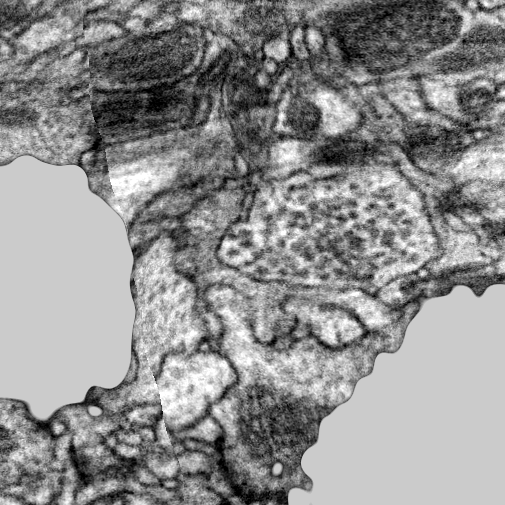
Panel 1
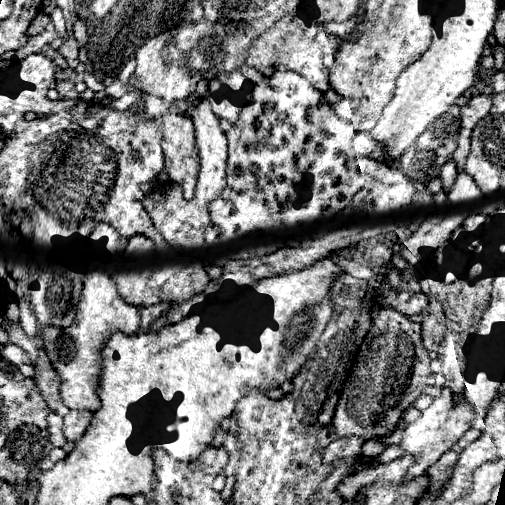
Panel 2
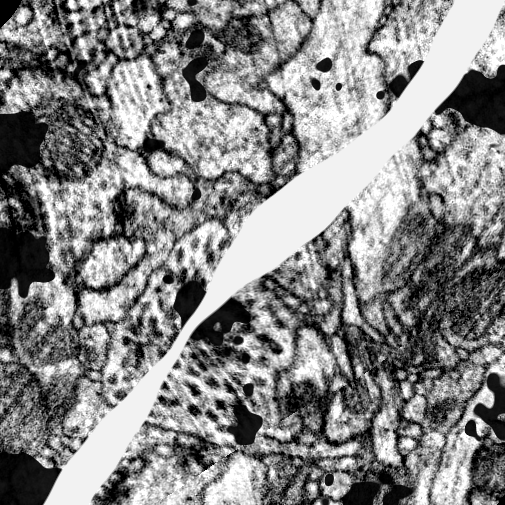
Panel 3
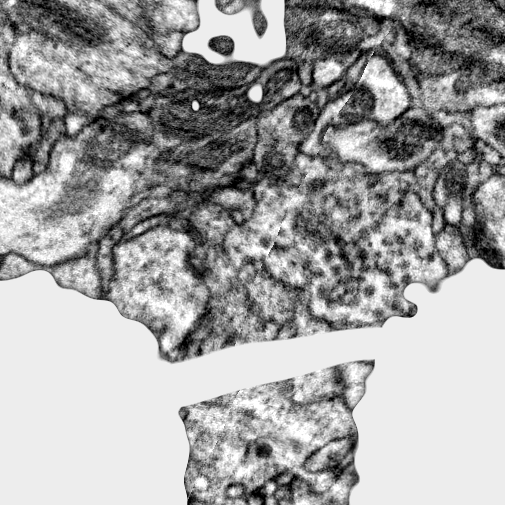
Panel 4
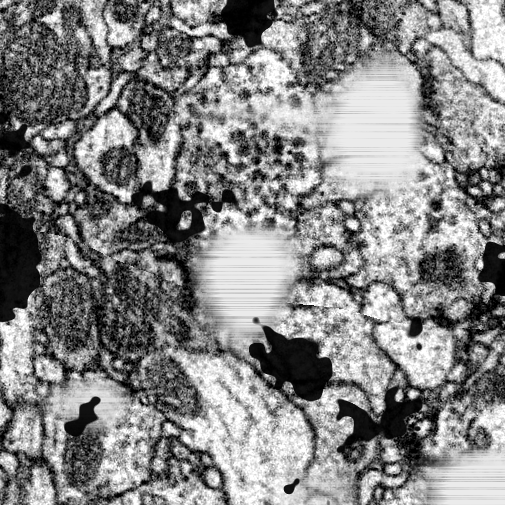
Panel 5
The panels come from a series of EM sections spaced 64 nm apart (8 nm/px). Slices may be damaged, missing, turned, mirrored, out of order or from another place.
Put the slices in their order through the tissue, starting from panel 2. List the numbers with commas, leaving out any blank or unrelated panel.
2, 3, 1, 5, 4

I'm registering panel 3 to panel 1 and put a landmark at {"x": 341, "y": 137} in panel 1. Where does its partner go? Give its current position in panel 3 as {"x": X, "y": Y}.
{"x": 328, "y": 416}

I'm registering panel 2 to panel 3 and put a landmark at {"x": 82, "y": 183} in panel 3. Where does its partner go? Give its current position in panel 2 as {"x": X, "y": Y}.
{"x": 115, "y": 157}

